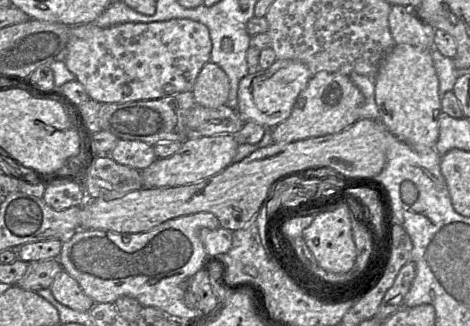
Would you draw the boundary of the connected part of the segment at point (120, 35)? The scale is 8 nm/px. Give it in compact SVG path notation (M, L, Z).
M173 18L149 23L127 22L101 28L95 24L69 26L64 63L85 88L90 99L103 103L127 103L160 99L192 91L203 66L210 61L212 42L209 29L192 19Z

